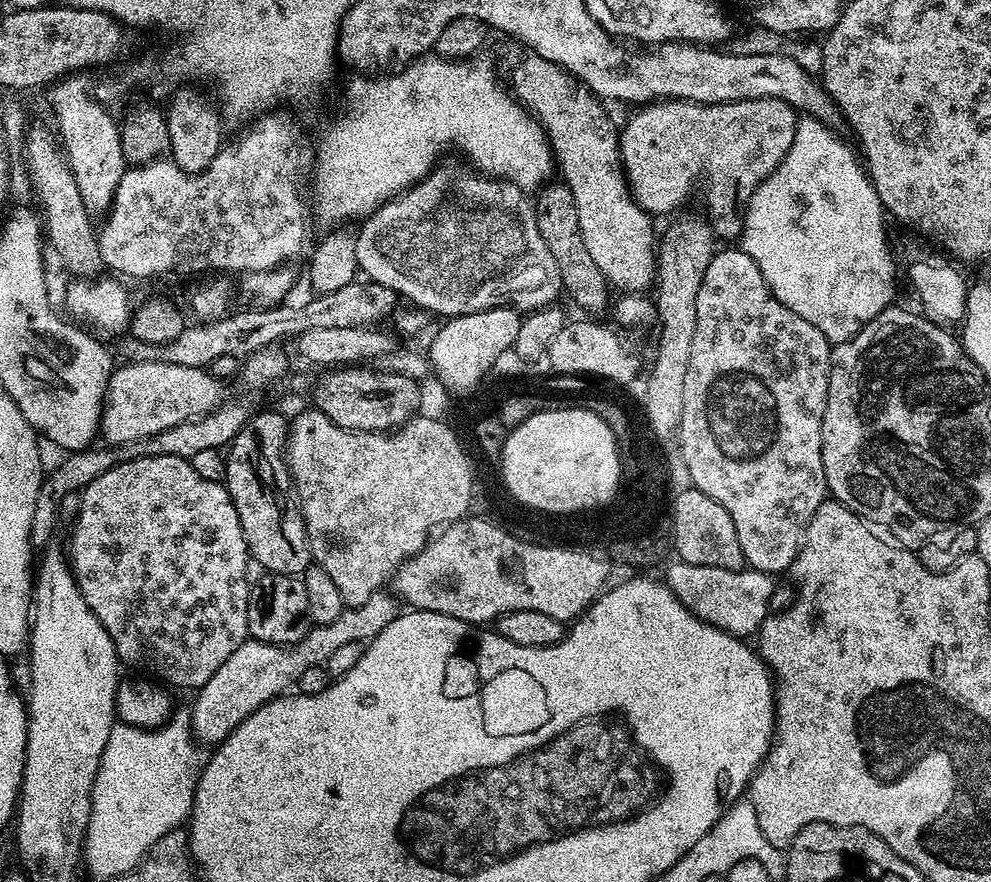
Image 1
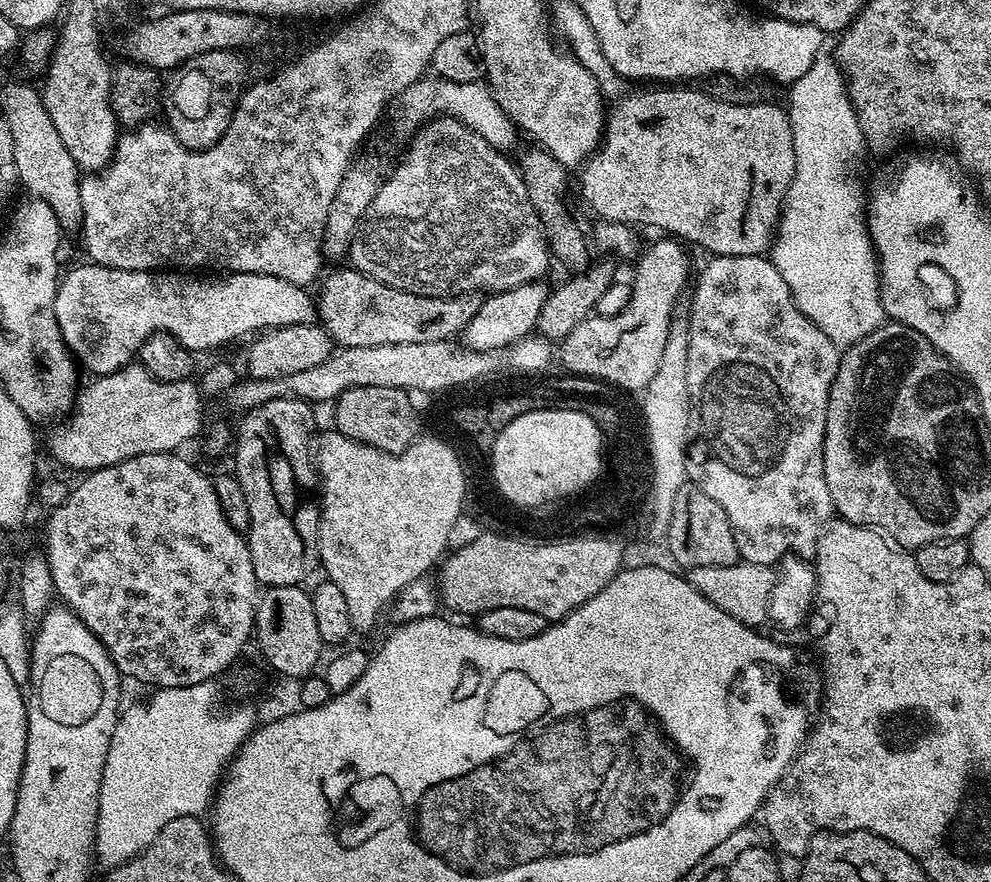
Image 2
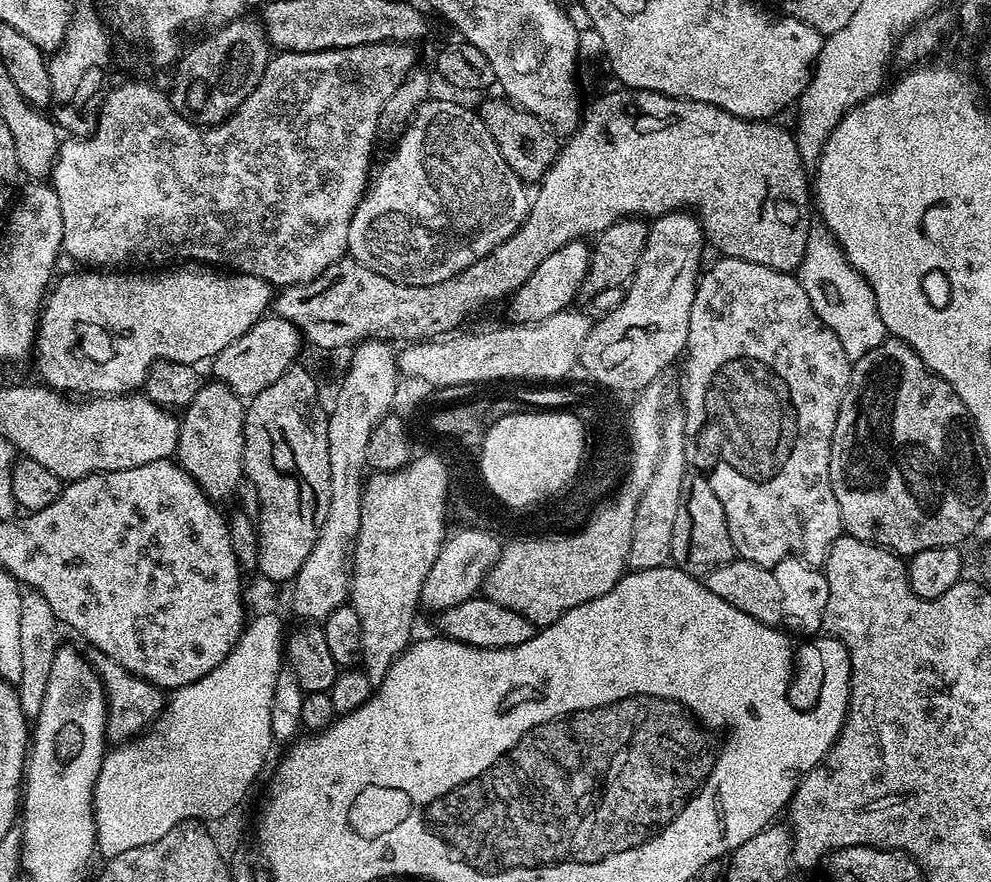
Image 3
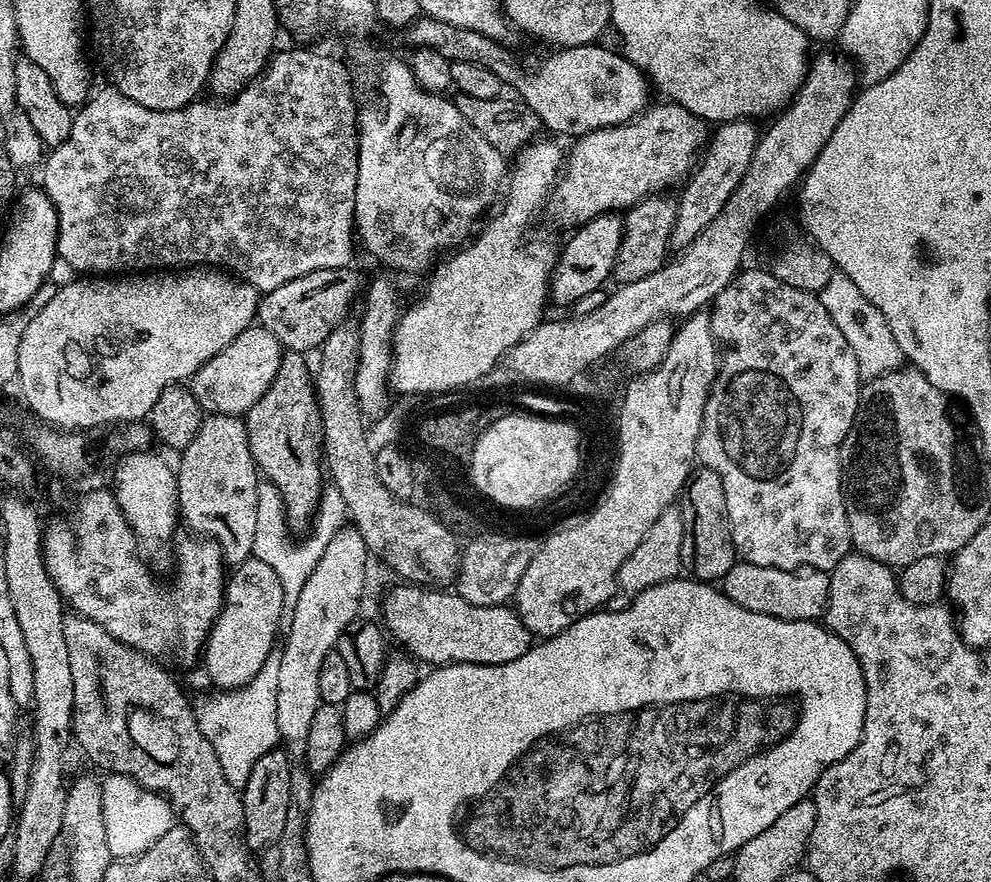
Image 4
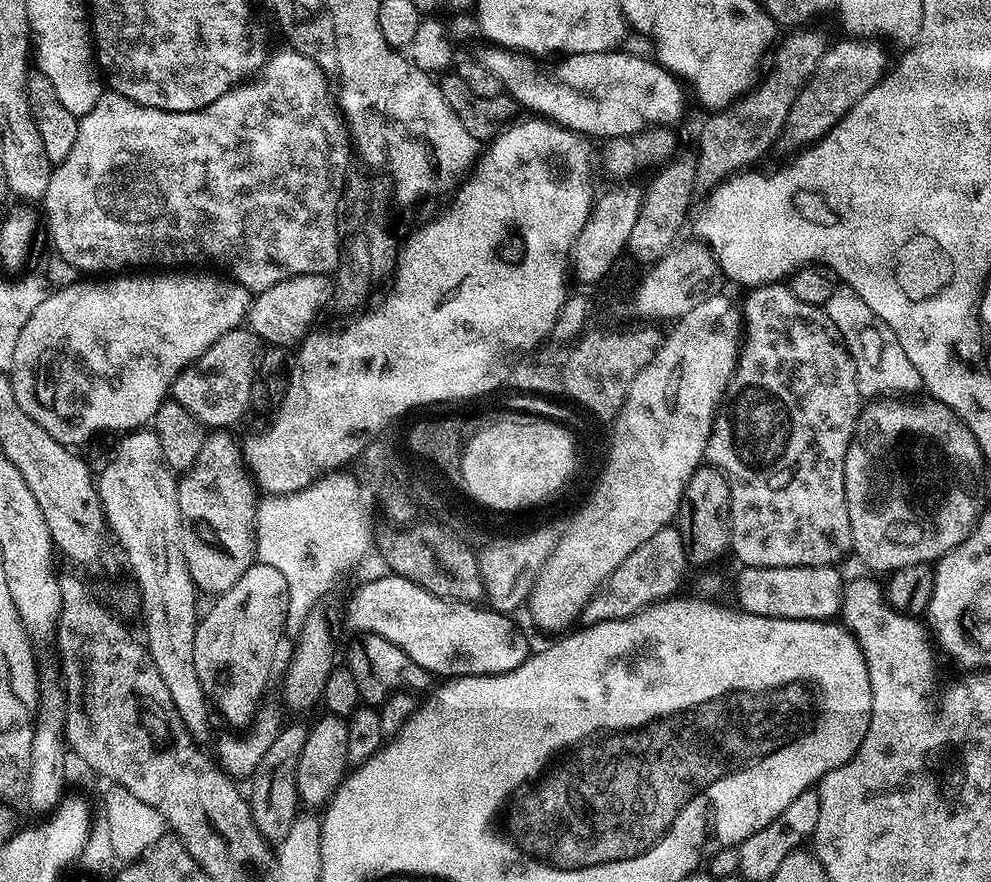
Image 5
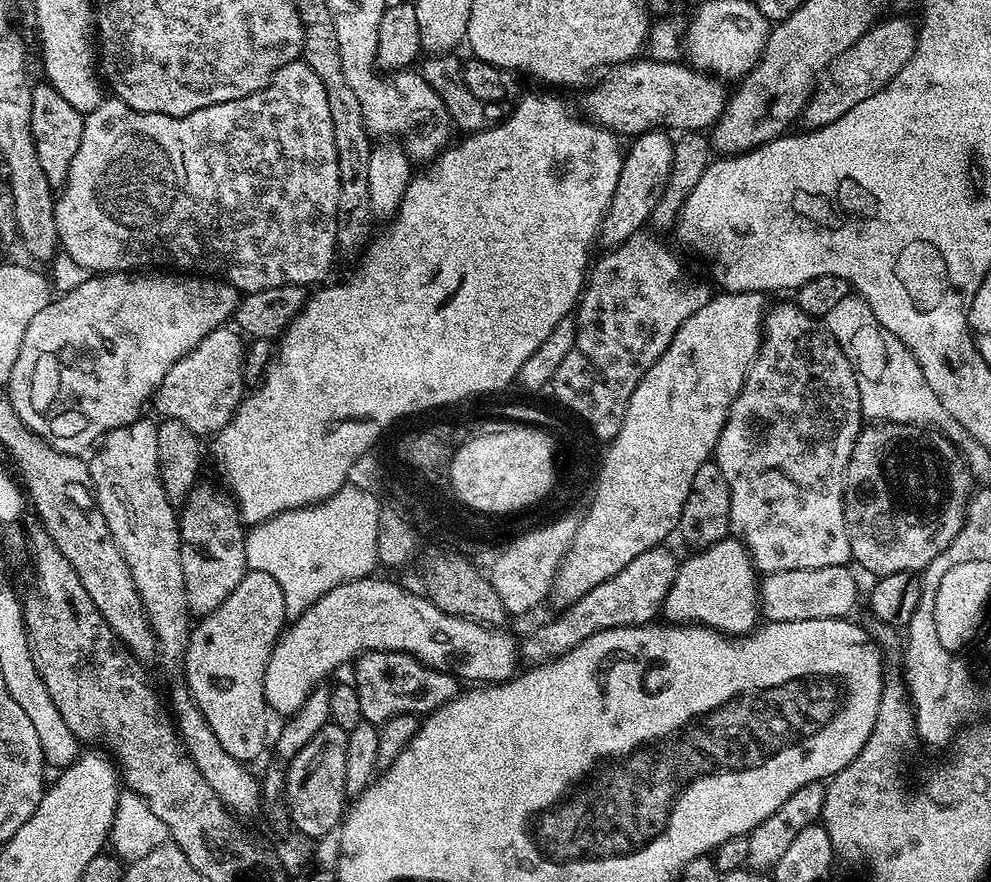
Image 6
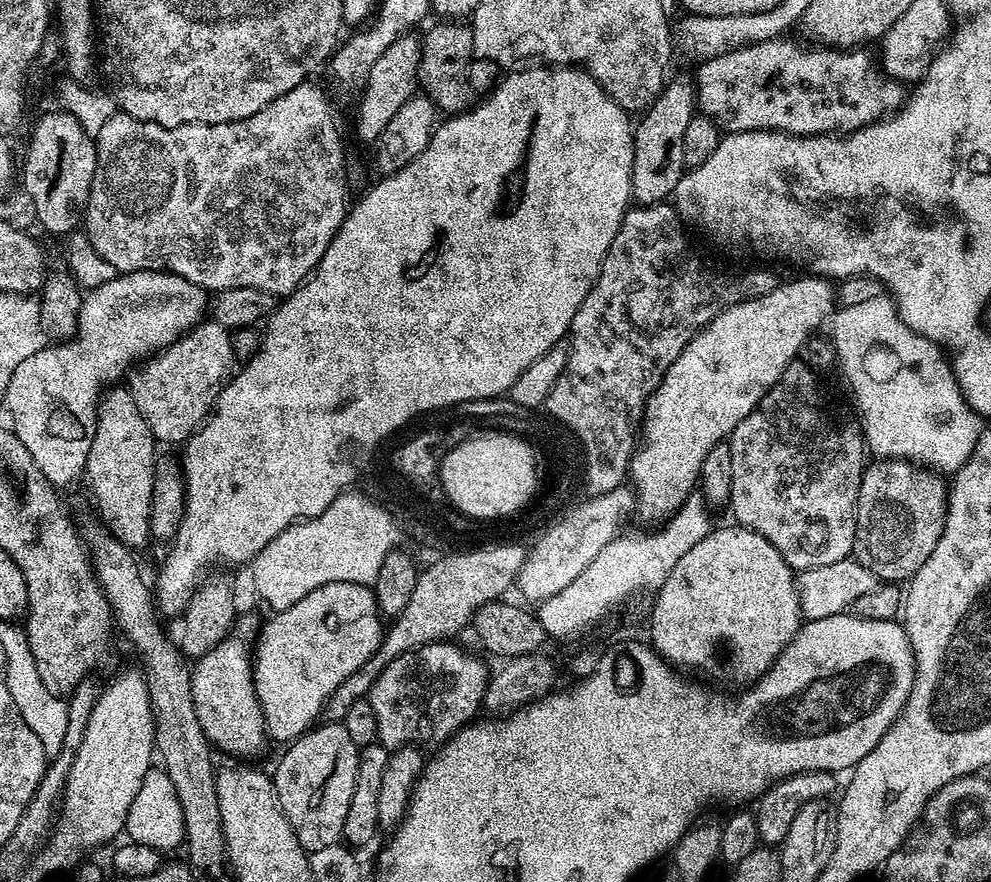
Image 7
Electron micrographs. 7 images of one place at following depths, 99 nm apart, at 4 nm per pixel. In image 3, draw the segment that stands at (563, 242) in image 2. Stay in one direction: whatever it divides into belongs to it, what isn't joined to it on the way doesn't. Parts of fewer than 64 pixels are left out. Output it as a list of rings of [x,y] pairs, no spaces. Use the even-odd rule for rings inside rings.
[[[507,98],[499,99],[488,100],[478,108],[486,130],[490,130],[490,134],[498,146],[498,154],[502,154],[502,158],[506,158],[506,166],[510,166],[510,170],[514,170],[518,179],[525,182],[543,180],[546,170],[550,170],[550,166],[556,160],[558,151],[558,140],[556,144],[555,138],[557,139],[557,137],[554,135],[553,129],[534,114],[524,112],[515,104],[510,103]]]

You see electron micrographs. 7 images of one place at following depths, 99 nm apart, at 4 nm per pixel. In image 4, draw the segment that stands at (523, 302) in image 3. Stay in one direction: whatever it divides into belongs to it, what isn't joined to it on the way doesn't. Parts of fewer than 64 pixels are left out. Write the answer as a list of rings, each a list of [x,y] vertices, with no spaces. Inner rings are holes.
[[[603,212],[590,222],[579,225],[576,232],[564,248],[559,249],[556,258],[556,271],[550,281],[550,300],[553,305],[566,304],[572,306],[579,298],[605,287],[606,282],[616,271],[618,246],[624,237],[624,221],[619,215]]]

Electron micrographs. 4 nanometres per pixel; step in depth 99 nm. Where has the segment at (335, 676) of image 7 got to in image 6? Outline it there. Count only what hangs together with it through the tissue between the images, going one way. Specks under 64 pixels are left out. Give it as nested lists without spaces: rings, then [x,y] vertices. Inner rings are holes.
[[[365,578],[362,580],[347,580],[342,586],[334,586],[328,593],[322,594],[320,598],[309,606],[305,612],[293,619],[291,623],[283,630],[283,635],[277,641],[270,656],[269,668],[265,672],[265,698],[269,709],[273,713],[281,712],[281,717],[287,718],[306,702],[309,694],[314,691],[317,685],[327,681],[327,676],[331,674],[335,668],[340,668],[344,663],[355,661],[363,652],[409,652],[416,656],[417,659],[423,660],[425,663],[432,664],[433,667],[439,668],[442,672],[451,672],[453,676],[461,681],[472,680],[468,682],[483,682],[485,685],[498,684],[506,680],[511,680],[517,675],[516,660],[518,661],[518,640],[515,640],[508,632],[500,632],[499,627],[488,627],[482,624],[475,624],[473,620],[467,620],[461,616],[451,616],[449,612],[438,610],[435,605],[424,600],[416,600],[417,596],[408,596],[408,592],[402,591],[402,586],[396,584],[393,580],[378,580],[375,578]]]

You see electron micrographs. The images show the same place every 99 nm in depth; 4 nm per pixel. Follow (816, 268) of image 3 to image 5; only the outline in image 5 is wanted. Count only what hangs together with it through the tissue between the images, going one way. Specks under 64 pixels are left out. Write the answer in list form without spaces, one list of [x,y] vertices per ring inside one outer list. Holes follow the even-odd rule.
[[[838,290],[826,305],[826,311],[834,326],[838,326],[844,345],[852,356],[861,397],[902,398],[905,392],[921,391],[920,375],[914,362],[906,358],[902,342],[898,342],[894,330],[890,330],[890,326],[886,326],[886,322],[882,322],[870,306],[866,306],[859,294],[851,290]]]

